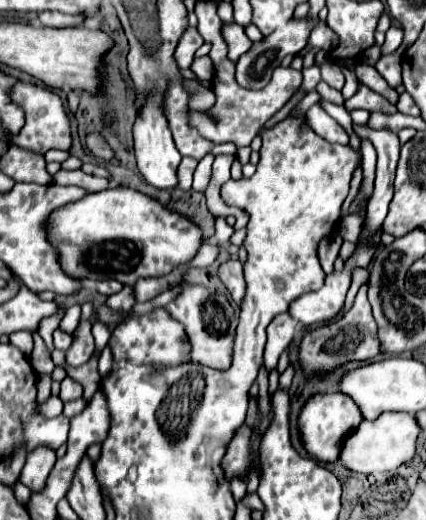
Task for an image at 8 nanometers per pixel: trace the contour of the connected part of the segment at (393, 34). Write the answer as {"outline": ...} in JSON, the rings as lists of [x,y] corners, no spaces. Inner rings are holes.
{"outline":[[[391,26],[389,32],[387,32],[387,38],[385,38],[383,46],[381,46],[381,54],[391,54],[391,52],[401,44],[401,40],[403,40],[403,32],[401,32],[401,28]]]}

